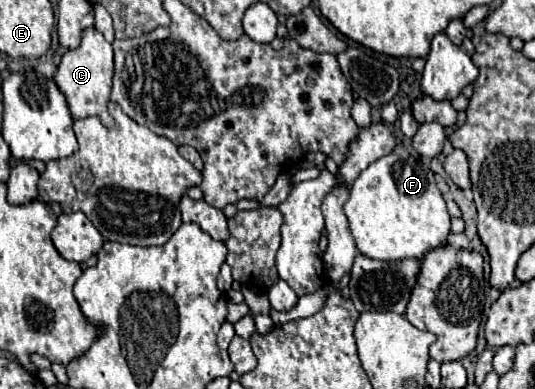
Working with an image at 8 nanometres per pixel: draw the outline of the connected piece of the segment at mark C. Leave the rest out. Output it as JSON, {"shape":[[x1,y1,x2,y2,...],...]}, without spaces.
{"shape":[[89,27,81,33,81,45,61,57,59,69,55,73,55,83,67,99,73,119,97,115,105,127,111,127,113,119,107,111,111,77,113,77,113,47,111,43,105,41,105,37,95,27]]}

